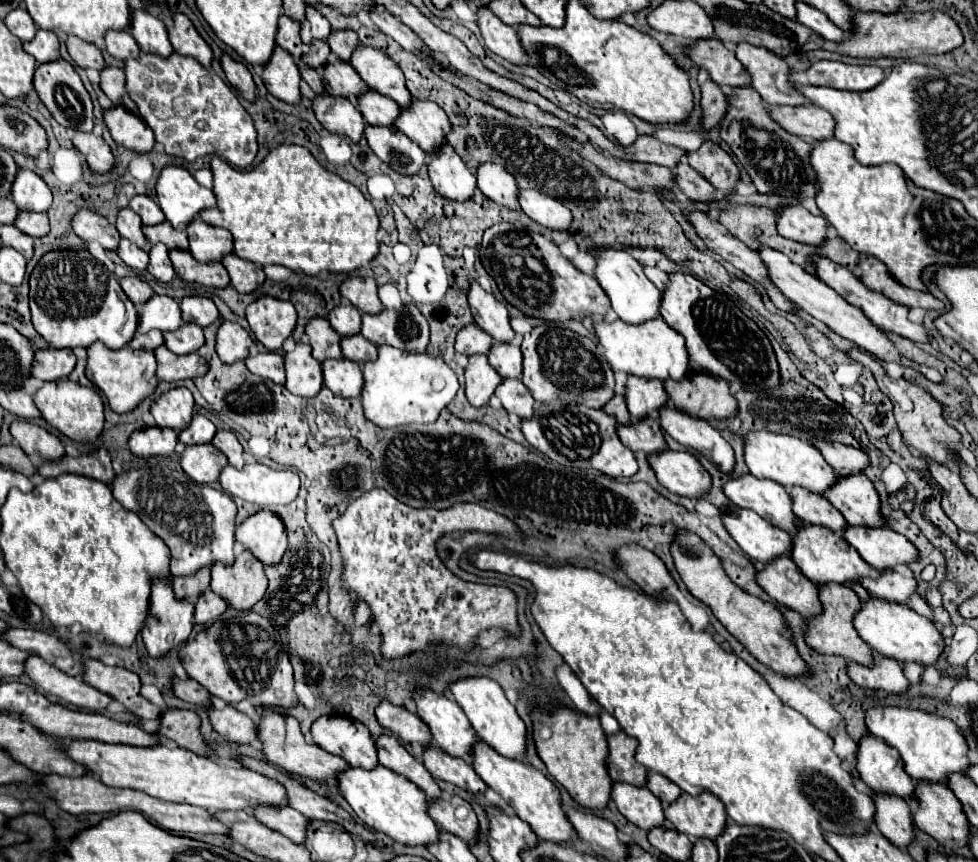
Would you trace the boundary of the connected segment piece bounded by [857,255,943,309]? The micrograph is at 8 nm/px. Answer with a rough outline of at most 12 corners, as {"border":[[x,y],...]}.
{"border":[[873,255],[859,259],[861,283],[905,307],[941,309],[925,291],[903,287]]}

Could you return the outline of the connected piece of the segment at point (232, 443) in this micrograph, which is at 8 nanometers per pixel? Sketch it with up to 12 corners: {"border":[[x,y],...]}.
{"border":[[217,431],[211,441],[229,465],[243,469],[243,447],[231,431]]}

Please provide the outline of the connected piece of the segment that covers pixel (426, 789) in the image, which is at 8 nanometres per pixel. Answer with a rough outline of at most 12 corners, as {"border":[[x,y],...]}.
{"border":[[395,737],[377,743],[379,763],[405,775],[429,799],[437,781]]}

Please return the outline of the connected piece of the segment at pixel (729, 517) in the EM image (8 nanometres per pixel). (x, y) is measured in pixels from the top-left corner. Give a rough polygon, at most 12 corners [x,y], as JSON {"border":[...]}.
{"border":[[755,511],[723,515],[729,535],[751,559],[791,553],[791,535]]}

